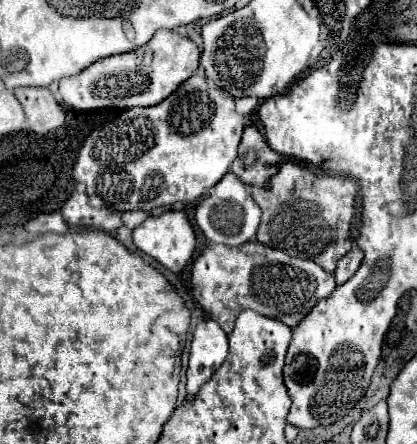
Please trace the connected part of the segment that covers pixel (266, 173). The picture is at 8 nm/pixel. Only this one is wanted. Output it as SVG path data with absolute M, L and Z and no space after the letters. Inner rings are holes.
M254 124L244 128L242 142L238 146L238 158L232 162L230 170L250 186L264 186L278 172L280 154L276 154L266 138L258 132Z

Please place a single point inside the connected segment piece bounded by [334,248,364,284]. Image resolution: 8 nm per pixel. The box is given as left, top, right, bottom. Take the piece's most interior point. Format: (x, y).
(349, 264)

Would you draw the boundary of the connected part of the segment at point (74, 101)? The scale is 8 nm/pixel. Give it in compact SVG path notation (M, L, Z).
M160 30L156 36L126 54L108 56L88 66L76 76L60 80L62 102L76 110L96 110L96 108L136 108L136 106L156 106L166 96L170 96L184 80L188 80L198 70L200 50L188 38L172 30Z

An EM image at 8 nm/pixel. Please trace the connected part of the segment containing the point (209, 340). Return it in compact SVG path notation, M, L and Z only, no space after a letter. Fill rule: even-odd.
M202 320L192 334L190 360L186 370L186 390L194 396L198 388L214 374L228 354L228 336L214 320Z

